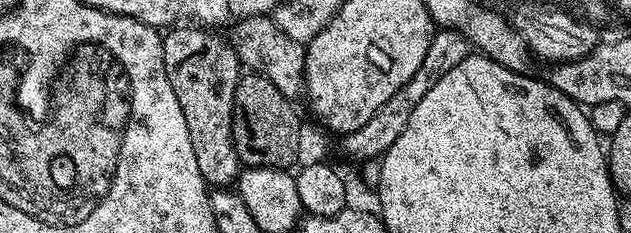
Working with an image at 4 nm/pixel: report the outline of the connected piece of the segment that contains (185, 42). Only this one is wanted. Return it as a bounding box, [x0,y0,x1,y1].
[163,24,242,188]

